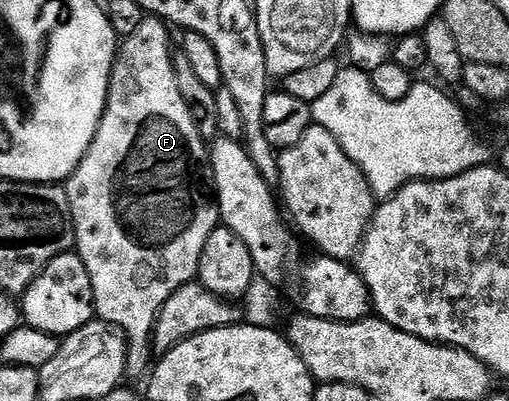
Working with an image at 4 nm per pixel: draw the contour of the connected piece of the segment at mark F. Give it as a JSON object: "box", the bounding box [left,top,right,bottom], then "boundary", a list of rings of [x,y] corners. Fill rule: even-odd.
{"box":[65,17,220,376],"boundary":[[[144,17],[141,25],[134,33],[129,33],[118,44],[115,64],[111,67],[111,84],[107,90],[107,104],[99,122],[97,133],[85,153],[85,157],[77,165],[71,178],[65,186],[69,205],[73,209],[73,225],[75,226],[75,251],[85,261],[85,269],[89,269],[89,279],[93,281],[95,297],[95,314],[104,323],[110,323],[118,329],[127,340],[127,375],[146,376],[153,367],[153,336],[155,323],[159,320],[163,306],[177,289],[186,283],[196,282],[199,266],[203,264],[205,241],[220,226],[219,200],[215,197],[215,188],[209,166],[209,147],[201,137],[199,125],[189,113],[189,105],[185,105],[185,97],[181,97],[181,89],[177,89],[177,73],[175,72],[175,57],[171,47],[171,35],[168,24],[158,17]]]}

